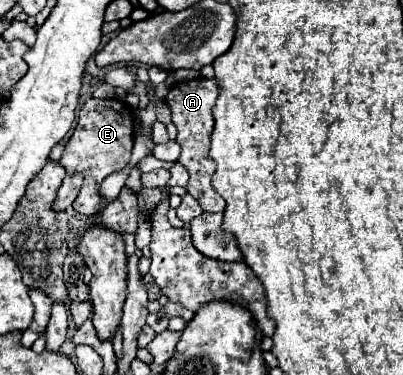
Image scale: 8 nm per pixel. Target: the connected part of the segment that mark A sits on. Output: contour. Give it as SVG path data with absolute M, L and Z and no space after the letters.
M195 78L191 82L179 82L171 88L171 92L167 94L167 104L171 108L173 114L173 124L177 126L177 142L181 144L181 156L179 156L179 164L183 164L189 172L189 186L187 192L199 202L199 206L205 212L223 212L225 210L225 200L213 190L211 186L211 176L215 172L215 164L209 158L209 148L211 148L211 132L213 132L213 106L217 102L219 96L219 88L215 84L215 80L207 80L207 78Z

